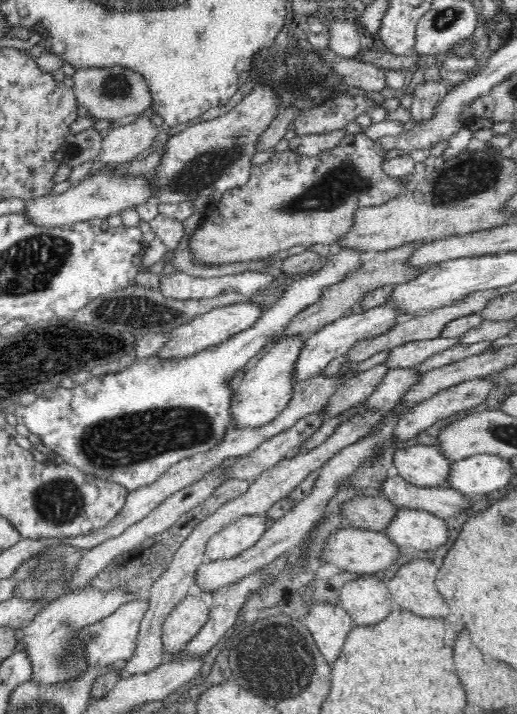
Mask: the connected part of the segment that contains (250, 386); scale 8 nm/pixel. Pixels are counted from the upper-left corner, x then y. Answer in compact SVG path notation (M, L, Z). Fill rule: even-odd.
M292 336L273 342L247 368L242 379L233 386L233 397L230 401L231 424L233 428L258 428L272 422L282 412L292 398L296 381L294 381L294 365L300 350L304 348L302 337Z

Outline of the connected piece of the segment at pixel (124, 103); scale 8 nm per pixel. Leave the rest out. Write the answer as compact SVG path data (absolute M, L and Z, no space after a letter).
M126 67L80 68L72 75L72 91L78 104L84 106L97 119L117 121L130 115L140 115L152 104L146 81L140 74Z

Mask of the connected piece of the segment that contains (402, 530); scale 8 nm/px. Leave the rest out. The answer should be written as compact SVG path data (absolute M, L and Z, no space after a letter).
M401 507L387 526L387 536L400 551L418 553L436 550L445 544L448 529L444 519L429 512Z

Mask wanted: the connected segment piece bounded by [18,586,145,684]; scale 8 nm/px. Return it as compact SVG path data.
M83 587L79 590L66 592L66 596L54 600L42 608L28 626L18 632L18 639L24 643L24 651L32 663L32 681L42 684L63 683L87 671L90 664L85 662L85 654L79 638L71 636L72 632L83 629L86 625L98 622L110 616L123 604L145 596L141 591L128 592L122 589L102 591L98 587Z

